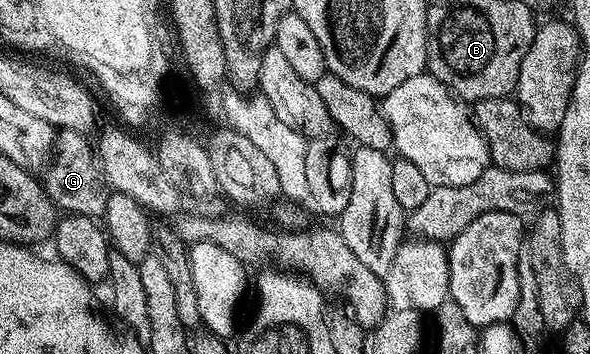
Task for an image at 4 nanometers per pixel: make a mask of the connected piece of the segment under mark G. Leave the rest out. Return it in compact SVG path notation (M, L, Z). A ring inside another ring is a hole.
M59 130L52 148L52 158L45 168L44 186L46 195L54 202L59 212L72 215L88 215L91 217L105 216L108 197L111 192L102 177L92 143L80 131Z

